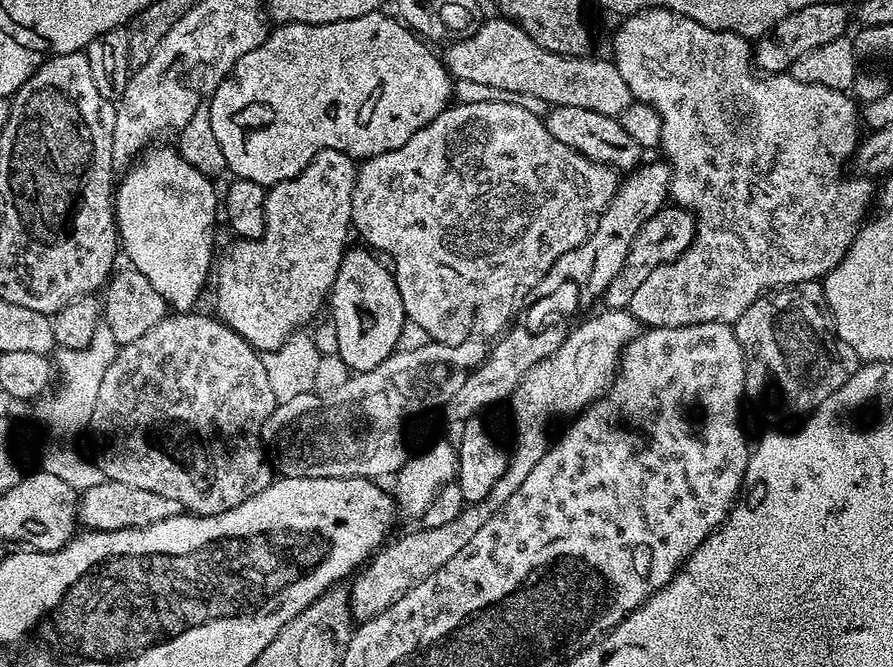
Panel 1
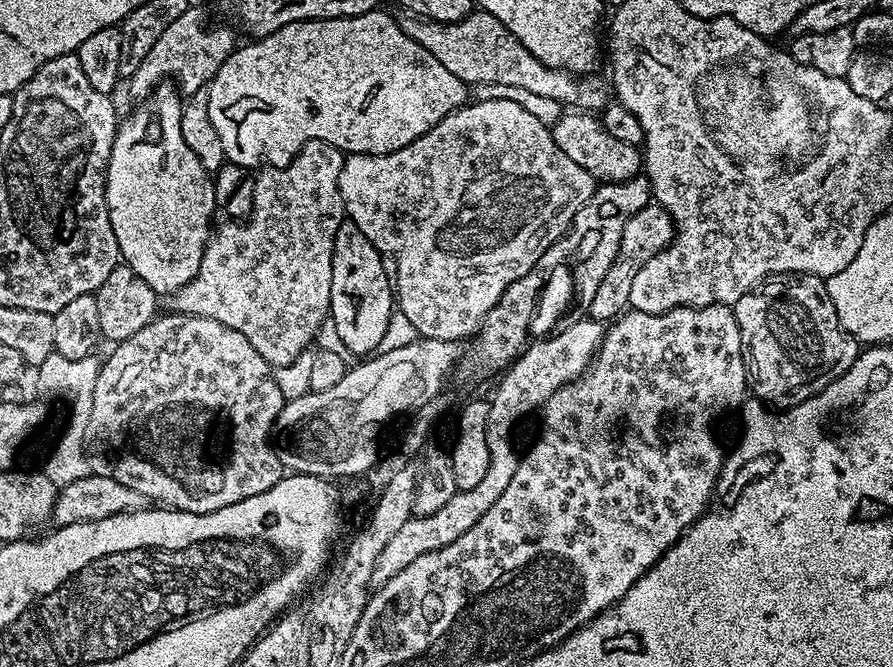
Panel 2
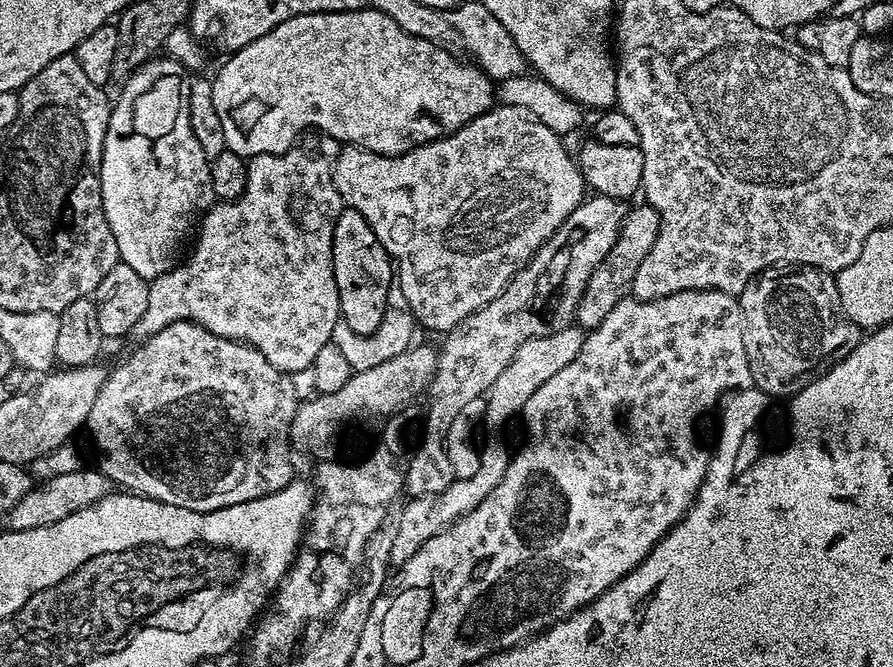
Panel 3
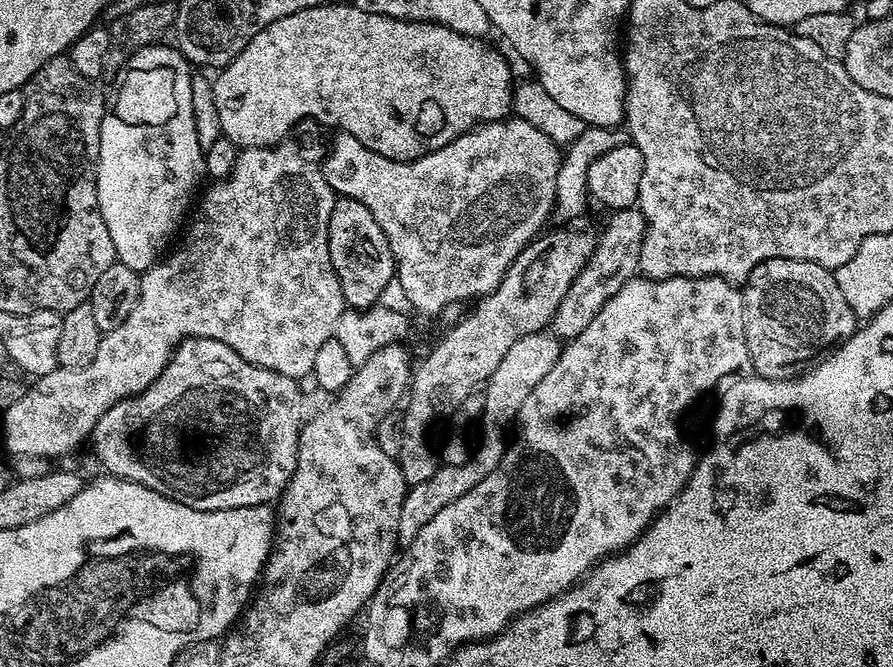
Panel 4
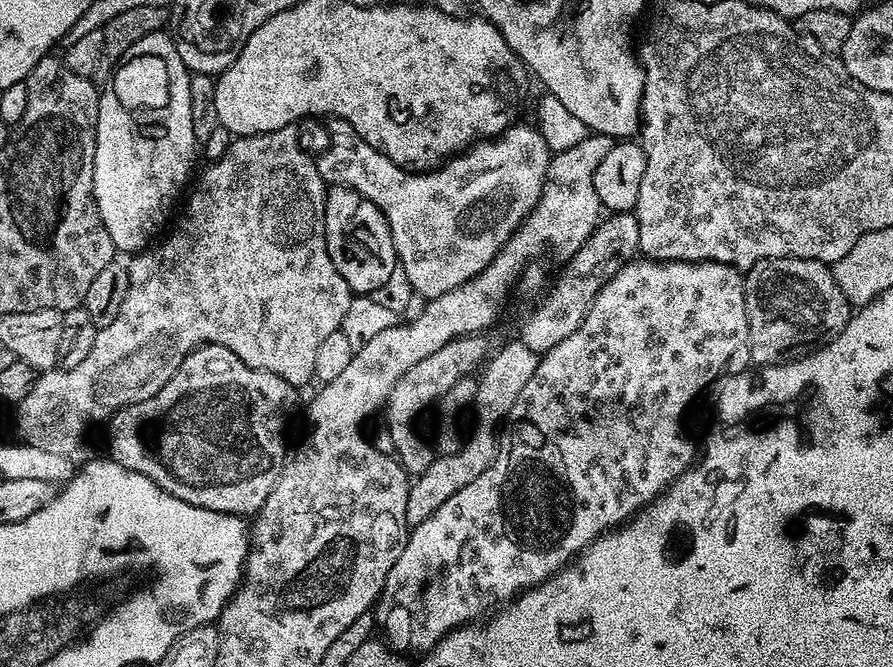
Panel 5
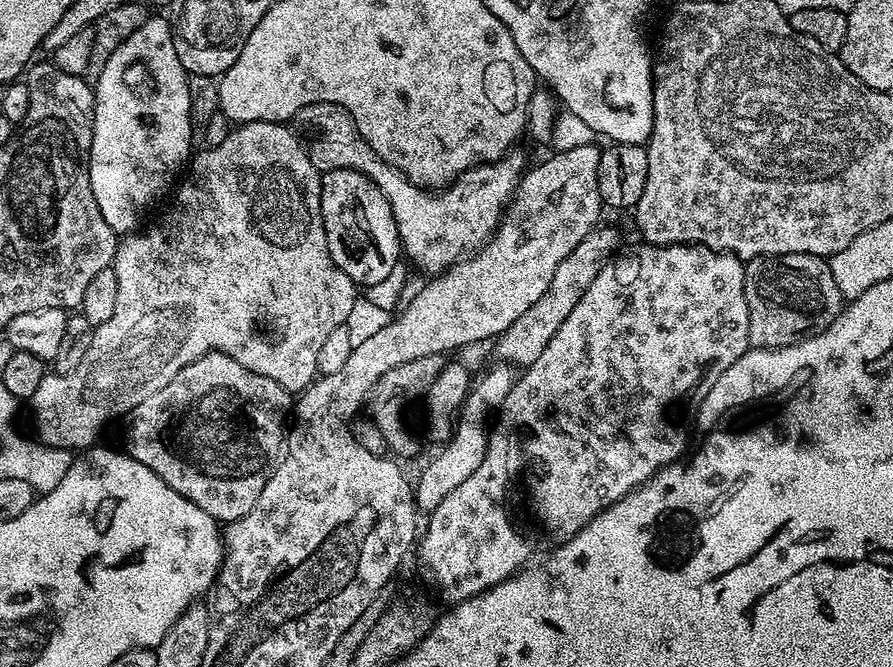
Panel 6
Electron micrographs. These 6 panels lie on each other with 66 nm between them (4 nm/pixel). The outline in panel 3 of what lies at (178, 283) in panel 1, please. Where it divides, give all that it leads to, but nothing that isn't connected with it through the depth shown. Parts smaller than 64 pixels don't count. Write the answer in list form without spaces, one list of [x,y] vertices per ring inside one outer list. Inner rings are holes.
[[[164,54],[157,55],[155,58],[147,60],[144,64],[140,65],[131,76],[123,81],[122,87],[124,89],[121,90],[120,97],[114,100],[114,103],[111,105],[108,114],[108,129],[106,130],[106,138],[102,146],[102,158],[100,159],[100,193],[102,194],[102,206],[106,214],[106,222],[110,222],[110,230],[114,234],[114,242],[118,242],[120,263],[130,266],[130,270],[142,274],[142,278],[149,282],[155,276],[169,272],[174,267],[178,260],[176,255],[179,254],[180,247],[184,244],[184,239],[188,235],[188,239],[193,235],[198,221],[214,203],[212,179],[210,178],[212,165],[210,163],[210,157],[202,154],[202,146],[198,146],[198,138],[194,138],[194,134],[190,130],[188,84],[186,83],[186,79],[184,80],[184,76],[186,76],[186,69],[178,61]]]

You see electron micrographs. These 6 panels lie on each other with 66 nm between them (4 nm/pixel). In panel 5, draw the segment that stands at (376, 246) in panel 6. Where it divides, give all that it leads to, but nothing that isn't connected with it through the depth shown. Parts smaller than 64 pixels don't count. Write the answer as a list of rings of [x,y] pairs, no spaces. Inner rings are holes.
[[[329,187],[324,198],[324,233],[330,258],[353,294],[369,294],[390,278],[398,262],[396,251],[390,226],[374,202],[353,188]]]

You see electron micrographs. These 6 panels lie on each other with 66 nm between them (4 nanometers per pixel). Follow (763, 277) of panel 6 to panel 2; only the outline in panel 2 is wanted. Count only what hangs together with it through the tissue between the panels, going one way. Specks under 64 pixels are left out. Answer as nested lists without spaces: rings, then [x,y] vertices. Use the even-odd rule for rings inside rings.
[[[805,272],[799,274],[773,274],[769,276],[768,279],[757,284],[756,287],[752,288],[746,294],[742,294],[742,298],[738,298],[738,302],[734,305],[734,311],[736,313],[736,321],[738,322],[738,330],[742,334],[744,365],[748,371],[748,383],[750,385],[751,395],[755,397],[755,399],[762,400],[765,404],[777,410],[793,408],[809,400],[814,394],[813,390],[819,389],[825,384],[829,384],[831,380],[838,379],[842,374],[846,374],[846,370],[850,370],[850,366],[854,366],[854,362],[858,359],[862,351],[860,341],[855,340],[838,322],[838,314],[834,310],[834,302],[830,302],[828,285],[819,276],[811,276]]]

